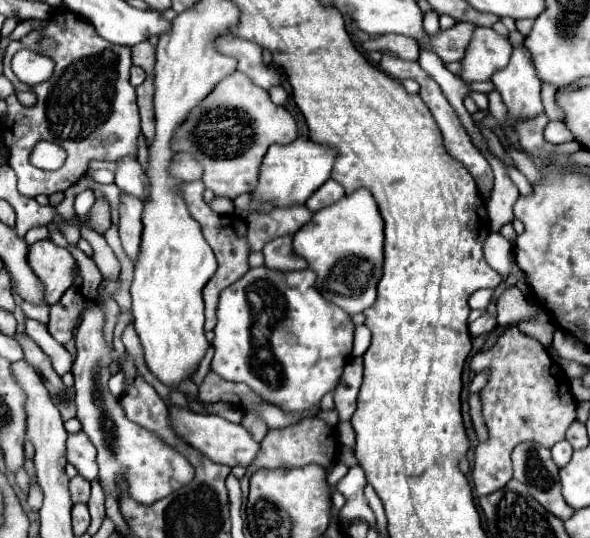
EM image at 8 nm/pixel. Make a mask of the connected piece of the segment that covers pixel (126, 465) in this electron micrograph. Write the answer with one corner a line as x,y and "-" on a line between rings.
92,305
86,309
82,323
78,325
76,331
76,361
72,367
72,375
74,375
74,389
76,389
76,407
78,407
78,419
82,423
82,431
88,435
88,439
94,443
96,451
98,451
98,467
100,467
100,483
104,493
118,493
116,489
116,475
124,475
126,483
128,483
128,493
144,505
150,505
162,497
168,497
170,493
174,493
176,489
188,485
194,477
194,469
188,463
188,459
180,453
176,453
176,449
172,449
170,445
164,445
164,441
160,441
160,437
156,437
156,433
148,433
148,429
128,421
124,417
124,411
118,403
118,399
114,399
108,391
108,363
110,363
110,347
104,343
102,339
102,325
104,325
104,313
100,309
100,305

